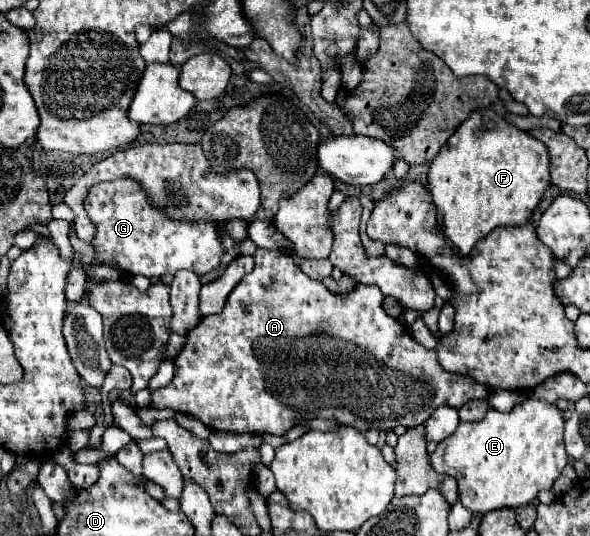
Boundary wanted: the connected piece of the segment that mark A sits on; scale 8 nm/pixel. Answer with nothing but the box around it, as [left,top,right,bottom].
[151,249,489,435]

